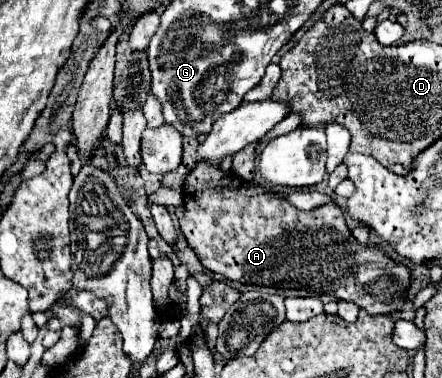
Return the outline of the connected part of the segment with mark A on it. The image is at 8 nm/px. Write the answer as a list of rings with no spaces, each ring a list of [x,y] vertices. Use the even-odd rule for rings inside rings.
[[[198,162],[184,184],[184,206],[186,214],[180,218],[180,230],[188,246],[196,252],[202,266],[226,280],[274,286],[274,288],[294,288],[298,296],[318,296],[328,294],[336,300],[350,300],[368,314],[390,316],[402,310],[408,288],[410,288],[410,268],[394,262],[378,246],[362,246],[344,222],[340,206],[326,204],[314,210],[298,210],[290,202],[268,194],[260,186],[252,186],[232,174],[222,174],[220,166],[204,166]]]

